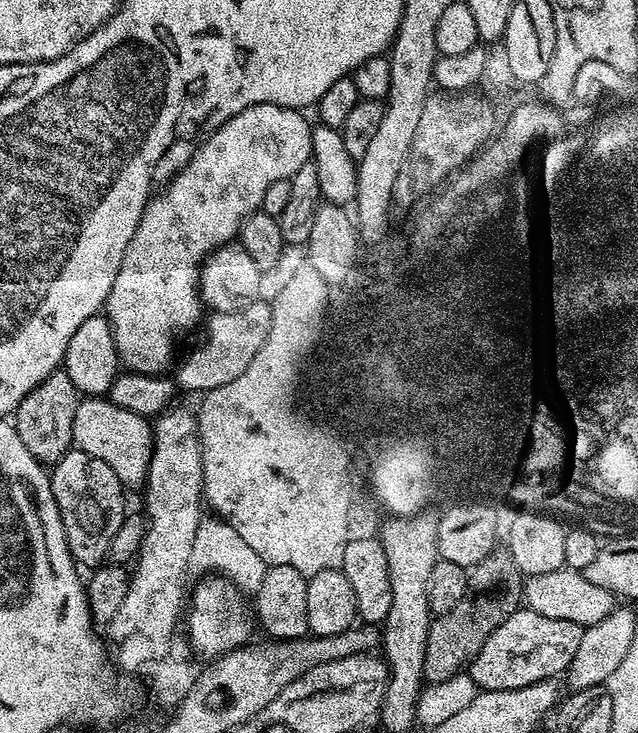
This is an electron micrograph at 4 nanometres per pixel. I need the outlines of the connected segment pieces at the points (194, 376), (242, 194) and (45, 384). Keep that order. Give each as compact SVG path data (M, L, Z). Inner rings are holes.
M257 302L242 310L233 312L212 312L209 315L208 329L204 332L204 345L196 348L184 361L174 368L176 380L188 392L203 394L218 386L226 386L226 382L234 382L246 366L254 359L254 354L262 350L262 342L266 342L266 334L270 334L270 318L272 305L268 302Z
M277 104L250 106L234 114L234 118L211 133L192 153L187 164L167 181L165 188L168 189L161 196L156 194L149 199L102 309L112 327L116 356L127 371L159 376L173 367L176 336L190 331L200 320L200 270L204 261L217 248L237 239L245 218L261 211L266 190L274 182L291 180L295 172L311 161L313 125L307 124L304 116L303 111Z
M63 370L51 372L22 402L14 413L14 423L18 438L26 450L40 464L51 466L59 462L72 448L72 430L74 424L74 410L80 405L81 397L76 391L74 382L70 382L70 374Z

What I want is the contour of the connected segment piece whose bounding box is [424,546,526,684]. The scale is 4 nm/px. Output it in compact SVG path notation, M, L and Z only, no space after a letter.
M496 547L489 556L482 562L478 562L470 570L468 577L468 593L446 614L435 617L430 627L428 627L428 637L426 638L426 658L424 659L424 678L428 684L444 682L446 678L454 678L458 673L465 671L471 665L473 658L482 650L486 638L510 618L510 614L520 611L522 607L522 597L524 595L524 573L518 570L514 558L508 553L507 547Z

